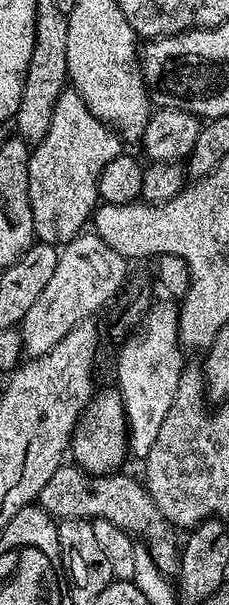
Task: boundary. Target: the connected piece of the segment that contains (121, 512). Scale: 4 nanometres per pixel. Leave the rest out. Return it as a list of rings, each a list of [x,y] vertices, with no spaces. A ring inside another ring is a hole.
[[[73,462],[63,463],[62,467],[56,470],[56,474],[48,478],[44,490],[40,490],[37,507],[58,520],[97,518],[125,528],[141,541],[161,572],[177,573],[180,563],[180,540],[174,537],[175,525],[169,524],[160,514],[156,502],[150,497],[150,492],[141,479],[133,480],[130,476],[122,475],[97,476],[85,472]]]

